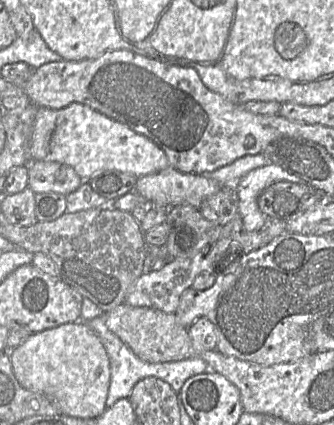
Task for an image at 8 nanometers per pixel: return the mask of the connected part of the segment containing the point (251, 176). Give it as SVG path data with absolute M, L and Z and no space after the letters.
M268 164L251 170L244 175L237 184L232 184L236 187L238 195L238 213L242 218L243 230L252 232L261 229L267 217L258 207L258 197L271 184L278 181L290 181L296 183L304 183L302 179L296 175L290 174L278 165Z

